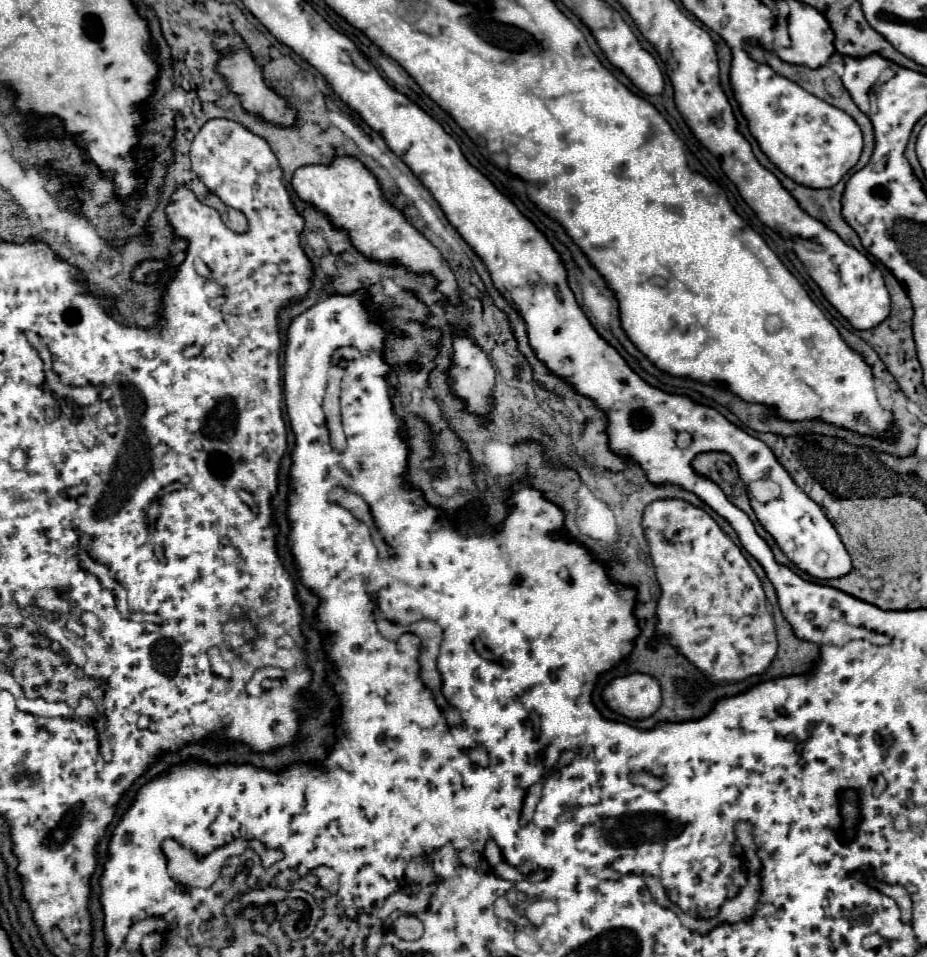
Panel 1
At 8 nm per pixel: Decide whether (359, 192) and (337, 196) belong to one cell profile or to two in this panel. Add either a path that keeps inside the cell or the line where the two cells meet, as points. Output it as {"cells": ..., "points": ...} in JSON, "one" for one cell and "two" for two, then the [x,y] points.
{"cells":"one","points":[[348,197]]}

